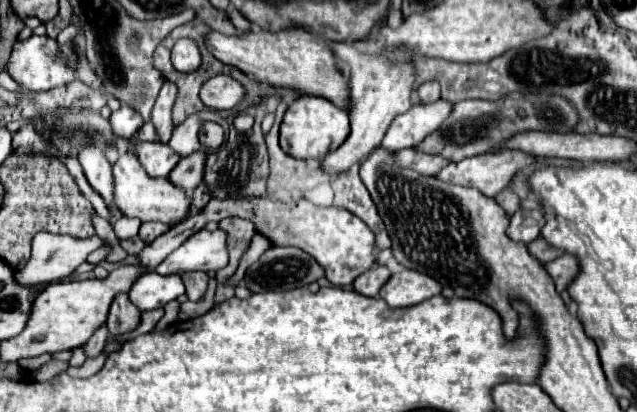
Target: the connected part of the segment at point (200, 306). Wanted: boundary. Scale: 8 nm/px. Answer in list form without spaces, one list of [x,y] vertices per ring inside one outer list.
[[[210,288],[210,292],[202,300],[198,300],[198,302],[184,302],[184,304],[180,304],[178,320],[188,320],[188,318],[194,318],[194,316],[204,314],[208,308],[214,306],[212,296],[214,296],[214,288]]]

